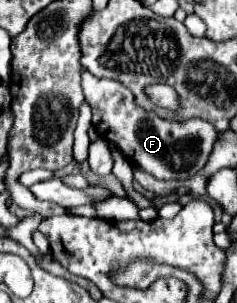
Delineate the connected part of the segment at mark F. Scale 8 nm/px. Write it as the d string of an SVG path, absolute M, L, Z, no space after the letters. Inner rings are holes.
M83 72L83 92L85 102L89 102L93 112L93 126L95 130L109 142L113 142L129 162L143 166L149 174L159 180L187 180L189 176L197 174L211 150L217 142L219 132L213 124L201 118L187 118L187 120L159 120L155 112L145 112L137 102L133 92L117 80L97 78L91 72Z

